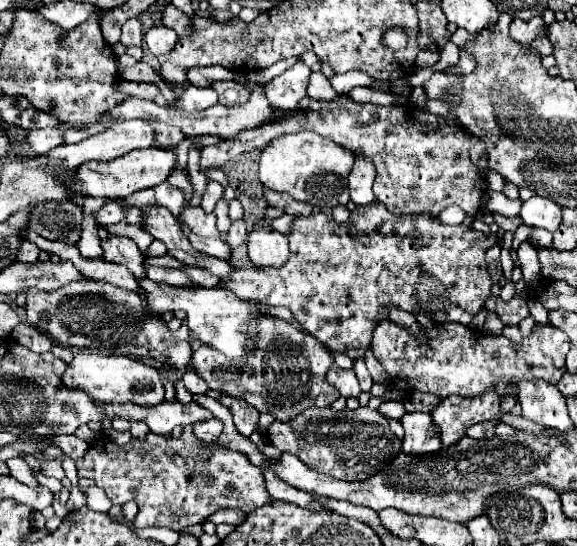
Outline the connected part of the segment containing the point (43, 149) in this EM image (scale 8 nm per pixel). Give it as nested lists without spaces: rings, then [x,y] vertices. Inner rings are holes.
[[[59,125],[59,127],[47,127],[47,129],[41,129],[41,131],[31,131],[27,135],[27,143],[31,147],[33,153],[47,153],[51,149],[55,149],[57,145],[63,143],[61,135],[67,131],[67,129],[73,129],[73,125]]]

